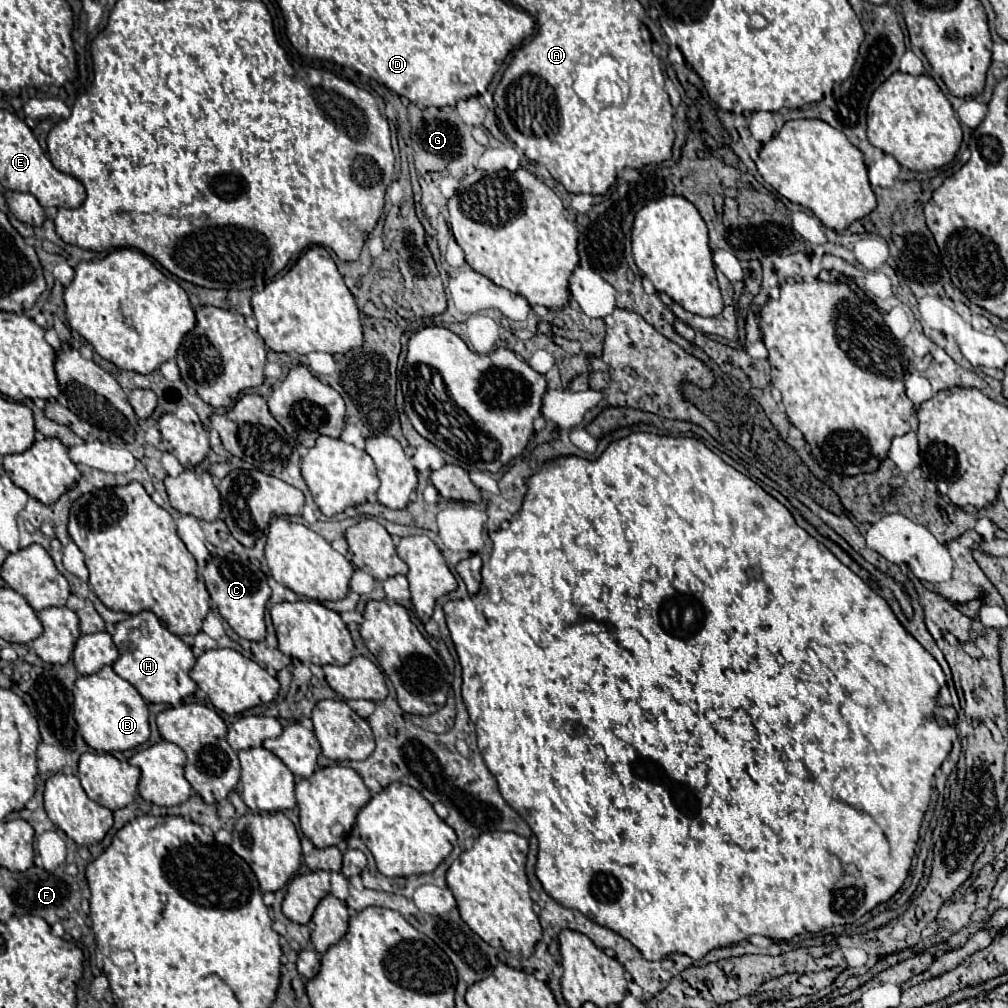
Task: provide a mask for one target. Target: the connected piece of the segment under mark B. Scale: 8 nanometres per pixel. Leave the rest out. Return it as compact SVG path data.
M103 666L103 670L79 676L73 688L75 704L73 716L77 720L79 732L83 740L99 750L99 752L113 752L113 750L131 750L147 742L149 738L149 708L141 694L123 678L119 678L111 666Z

